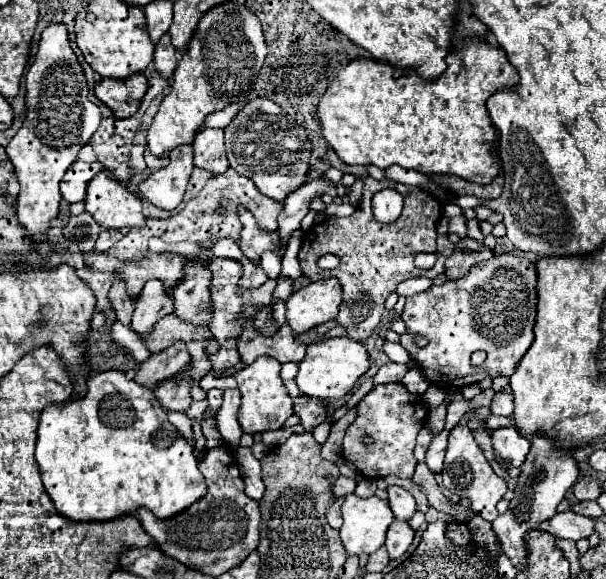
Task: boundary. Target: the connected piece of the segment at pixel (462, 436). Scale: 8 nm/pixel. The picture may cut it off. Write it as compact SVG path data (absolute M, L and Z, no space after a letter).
M457 425L449 435L449 447L445 455L445 469L443 469L443 485L457 497L469 499L471 509L487 521L493 521L499 513L495 505L507 493L507 483L493 471L489 461L485 459L481 447L475 443L473 433L467 425Z

